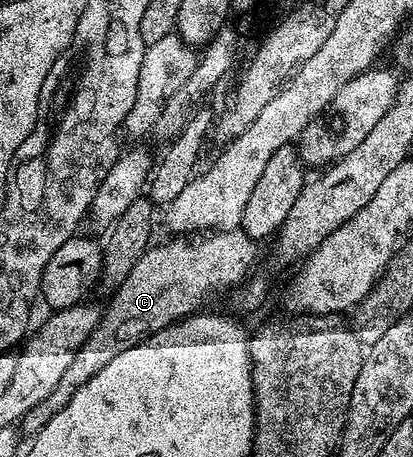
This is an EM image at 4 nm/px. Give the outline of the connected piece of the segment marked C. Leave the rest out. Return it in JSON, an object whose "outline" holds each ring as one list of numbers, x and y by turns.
{"outline":[[216,229,211,233,197,234,195,238,172,237,169,243,158,243,149,246,146,254,138,257,134,269,130,269,130,273,126,273,126,281,122,281,122,285,117,291,111,292,109,299,112,300,109,301,108,308,106,306,103,308,100,324,78,349,78,353,74,355,74,361,70,361,70,366,66,368,66,373,62,373,62,381,58,381,54,393,50,393,50,397,46,397,46,401,34,405,34,409,30,409,30,413,24,415,22,428,24,427,28,437,35,436,37,431,41,431,46,425,46,421,50,421,50,417,54,417,54,413,58,413,58,409,67,405,70,397,74,397,74,393,78,389,82,389,82,385,86,385,86,381,93,379,98,372,104,371,106,365,110,365,114,361,114,357,128,354,130,348,139,347,142,340,152,338,154,333,170,326,177,319,193,314,199,308,196,306,211,291,224,291,227,287,235,289,241,286,253,274,252,266,256,263,256,247,258,247,257,240,251,239,243,229,230,231]]}

